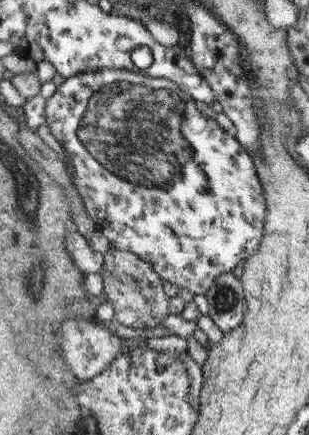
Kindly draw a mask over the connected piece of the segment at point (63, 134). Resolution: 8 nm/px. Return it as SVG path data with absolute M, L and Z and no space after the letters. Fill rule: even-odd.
M104 68L72 76L58 87L57 92L48 98L48 126L68 154L68 169L82 194L87 212L98 222L98 230L111 241L112 249L135 252L153 265L165 280L189 290L194 296L206 296L217 278L230 273L257 254L261 240L264 239L267 205L264 185L258 172L255 172L256 166L253 166L253 156L247 154L242 144L221 128L215 119L205 118L203 112L197 110L193 99L193 95L177 84L177 81L153 78L129 69Z

